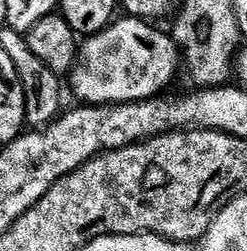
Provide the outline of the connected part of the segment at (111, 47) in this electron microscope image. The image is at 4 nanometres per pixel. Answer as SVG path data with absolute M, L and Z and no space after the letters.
M134 16L120 17L113 20L104 30L87 36L81 42L78 58L68 79L81 104L89 106L133 103L153 99L166 91L165 88L175 79L178 69L181 70L182 54L166 31L162 32L154 27L157 26Z

